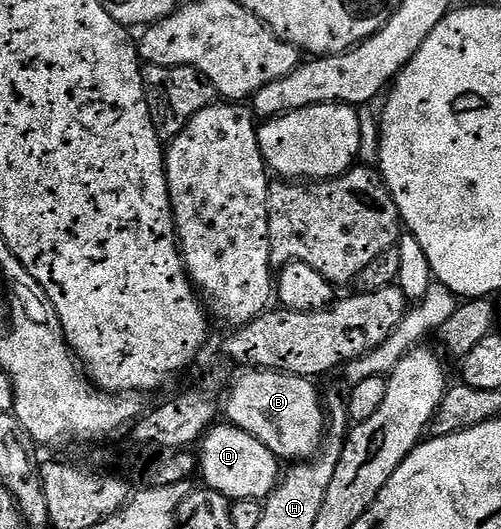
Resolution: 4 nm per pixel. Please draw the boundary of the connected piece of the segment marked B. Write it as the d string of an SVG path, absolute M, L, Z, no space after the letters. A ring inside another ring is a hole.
M254 368L244 369L235 378L235 383L230 383L226 391L227 406L225 402L225 418L232 426L238 430L244 430L249 436L261 440L269 452L273 452L275 457L286 460L294 464L304 460L310 460L319 453L325 437L325 402L319 398L319 390L314 381L292 374L282 374L280 370L256 370Z

